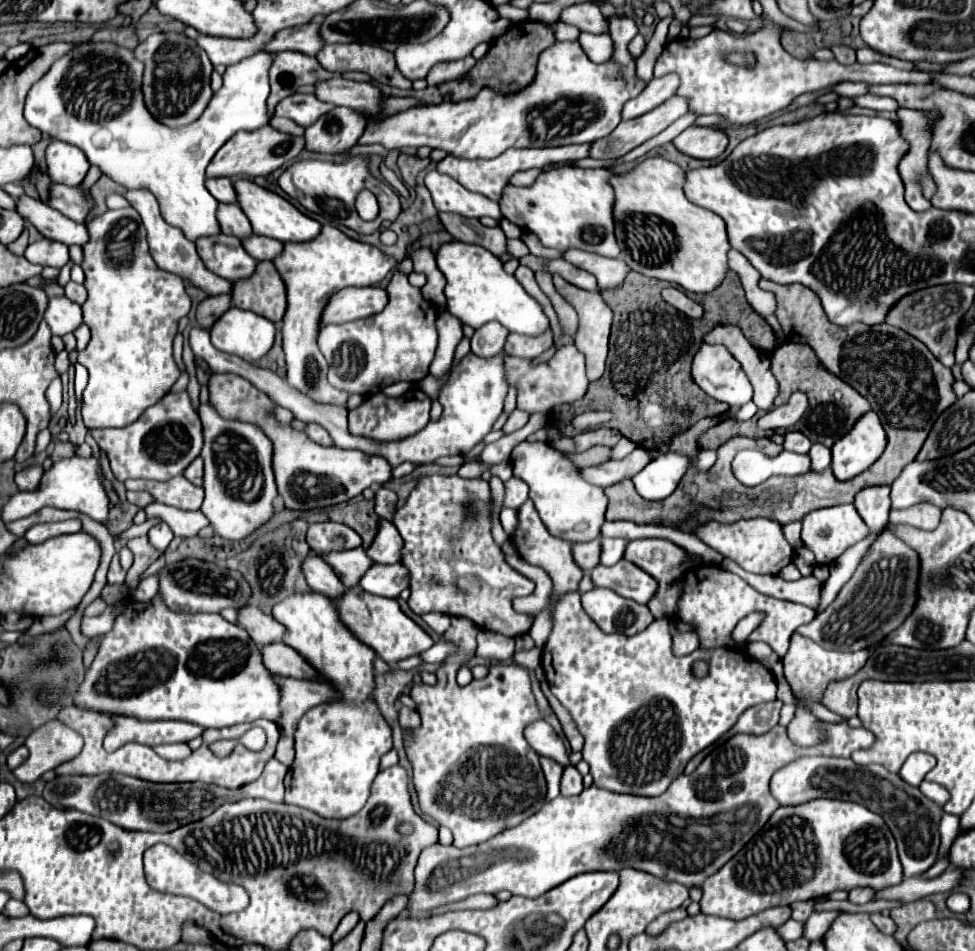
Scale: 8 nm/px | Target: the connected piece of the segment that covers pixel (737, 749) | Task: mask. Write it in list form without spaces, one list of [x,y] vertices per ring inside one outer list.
[[[818,720],[818,730],[824,734],[824,740],[808,748],[792,744],[786,728],[780,724],[760,736],[734,734],[724,744],[716,746],[692,774],[678,776],[660,796],[626,796],[590,786],[578,796],[558,796],[554,802],[546,802],[538,814],[532,814],[520,826],[508,828],[478,846],[458,850],[454,846],[434,844],[420,854],[416,866],[416,888],[410,896],[412,904],[408,904],[412,918],[428,918],[430,910],[442,904],[464,900],[478,892],[496,894],[498,890],[508,890],[524,898],[538,898],[576,874],[596,870],[618,872],[620,868],[634,868],[684,886],[702,886],[702,882],[714,874],[714,870],[720,870],[736,852],[740,852],[740,848],[770,820],[774,810],[780,808],[778,800],[772,798],[768,788],[768,782],[778,768],[786,766],[798,756],[848,758],[854,750],[868,748],[874,742],[874,734],[862,728],[850,728],[846,722],[830,724]]]

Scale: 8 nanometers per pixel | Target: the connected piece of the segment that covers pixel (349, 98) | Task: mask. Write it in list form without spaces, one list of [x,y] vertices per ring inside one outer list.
[[[334,76],[314,84],[314,96],[334,106],[346,106],[362,114],[376,114],[380,108],[382,92],[370,82],[352,82],[342,76]]]

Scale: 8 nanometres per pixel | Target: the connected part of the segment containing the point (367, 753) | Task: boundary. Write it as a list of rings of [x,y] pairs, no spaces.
[[[292,594],[274,606],[274,618],[286,626],[284,644],[300,652],[308,664],[338,692],[338,700],[310,708],[296,726],[296,758],[284,778],[286,804],[316,812],[322,818],[350,818],[362,810],[380,758],[392,750],[392,732],[372,698],[374,650],[358,642],[338,620],[334,602],[322,594]]]

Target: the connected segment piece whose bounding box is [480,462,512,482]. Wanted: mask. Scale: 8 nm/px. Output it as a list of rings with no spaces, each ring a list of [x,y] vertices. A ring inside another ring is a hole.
[[[506,462],[506,464],[496,464],[496,466],[488,466],[488,464],[484,464],[484,466],[480,466],[482,468],[482,472],[490,472],[492,476],[498,476],[502,482],[506,482],[508,478],[512,478],[512,466]]]

